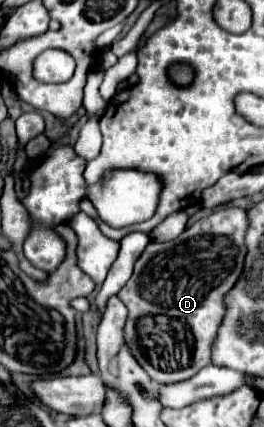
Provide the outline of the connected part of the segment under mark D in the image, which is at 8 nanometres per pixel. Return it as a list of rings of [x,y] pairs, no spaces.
[[[229,207],[195,221],[175,241],[157,243],[145,233],[129,233],[123,237],[119,255],[95,295],[93,305],[99,315],[103,315],[107,299],[113,295],[127,305],[125,341],[129,341],[133,357],[153,381],[177,383],[193,377],[211,363],[211,343],[225,313],[223,297],[243,271],[243,257],[247,253],[243,243],[245,229],[245,211]]]

